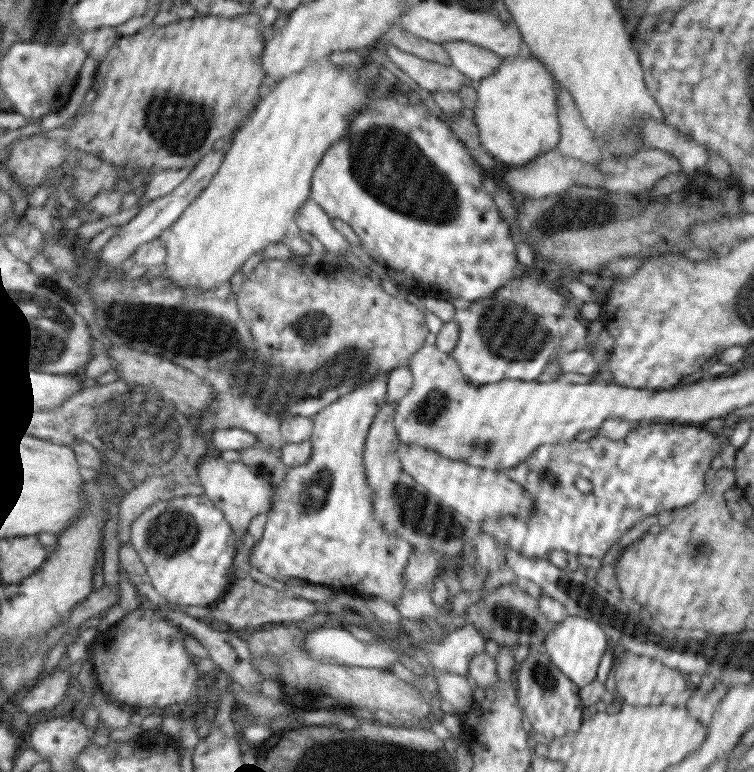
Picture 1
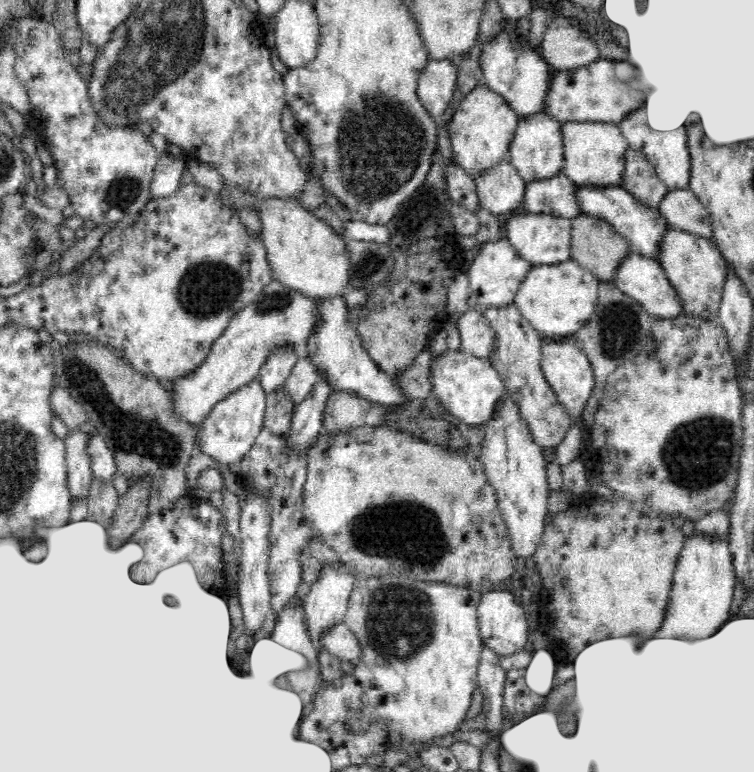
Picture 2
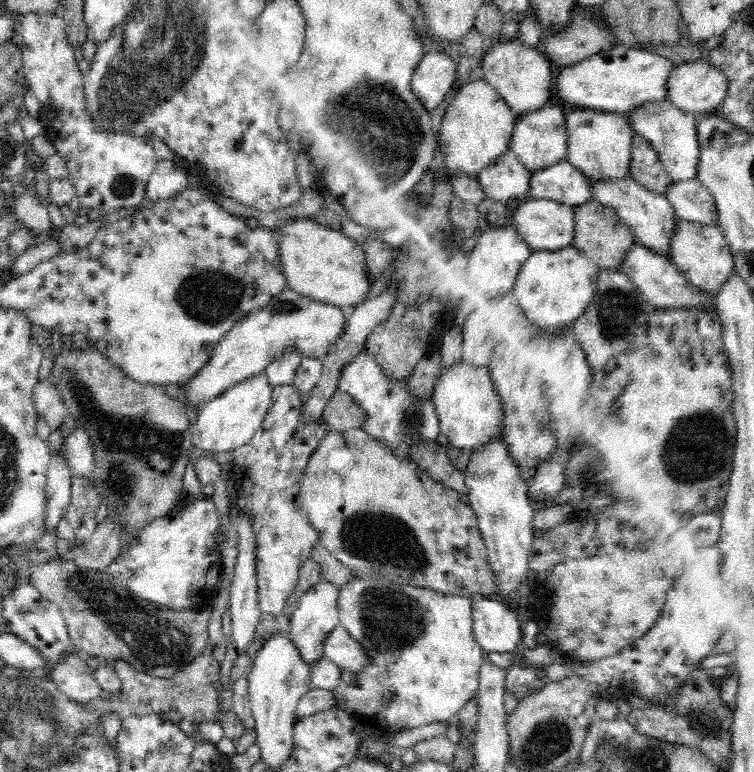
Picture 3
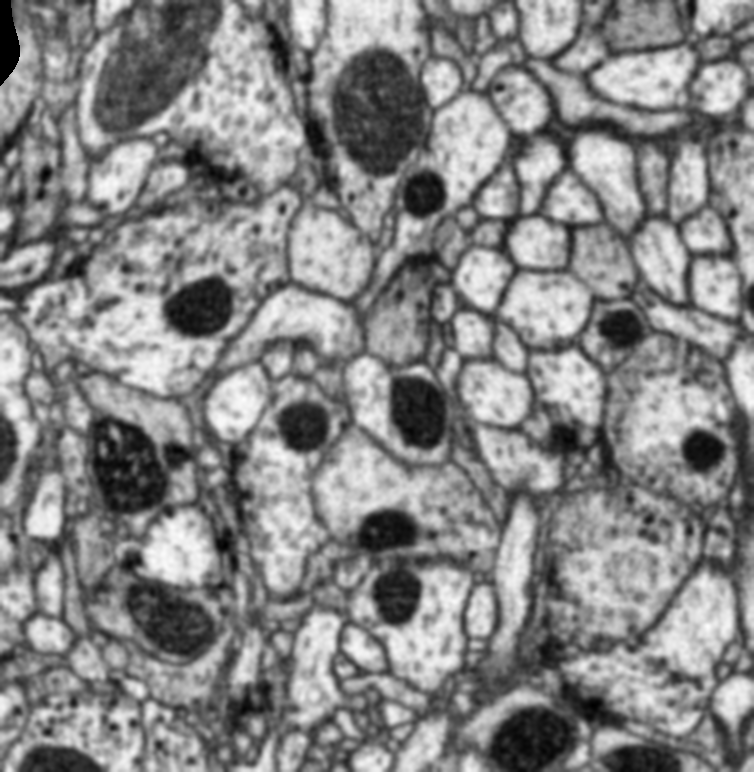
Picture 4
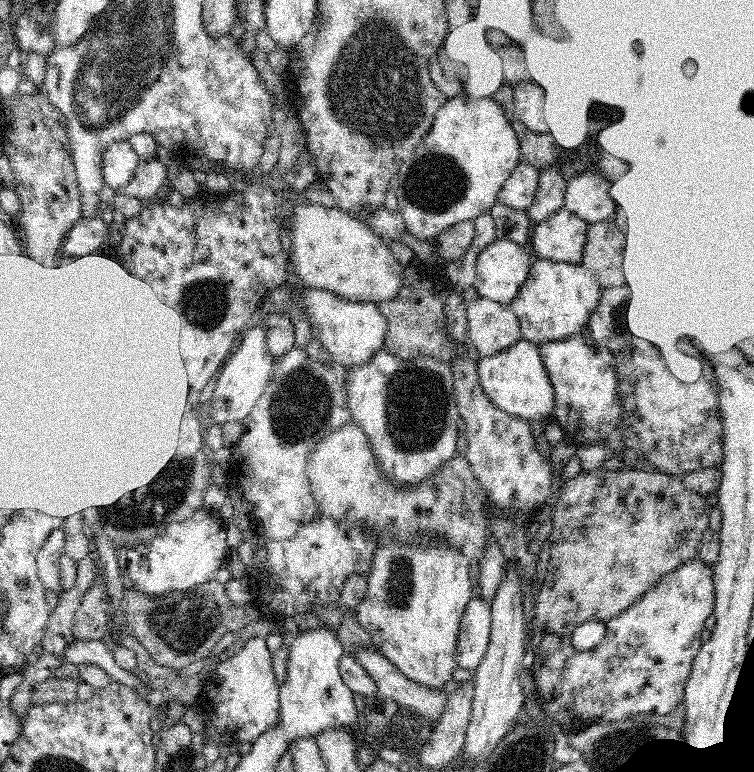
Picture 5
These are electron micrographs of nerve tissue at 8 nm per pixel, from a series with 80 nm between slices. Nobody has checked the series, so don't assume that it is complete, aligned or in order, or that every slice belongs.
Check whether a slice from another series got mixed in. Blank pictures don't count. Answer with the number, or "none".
1

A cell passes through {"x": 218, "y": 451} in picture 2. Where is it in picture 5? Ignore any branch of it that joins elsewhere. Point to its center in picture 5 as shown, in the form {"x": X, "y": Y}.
{"x": 240, "y": 385}

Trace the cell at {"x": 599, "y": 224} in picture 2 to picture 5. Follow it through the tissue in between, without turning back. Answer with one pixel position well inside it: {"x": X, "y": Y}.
{"x": 606, "y": 256}

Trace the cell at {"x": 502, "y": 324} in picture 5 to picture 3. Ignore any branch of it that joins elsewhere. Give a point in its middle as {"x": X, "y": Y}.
{"x": 480, "y": 337}

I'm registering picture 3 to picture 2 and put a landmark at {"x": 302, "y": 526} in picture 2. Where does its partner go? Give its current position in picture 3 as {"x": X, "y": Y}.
{"x": 297, "y": 523}

